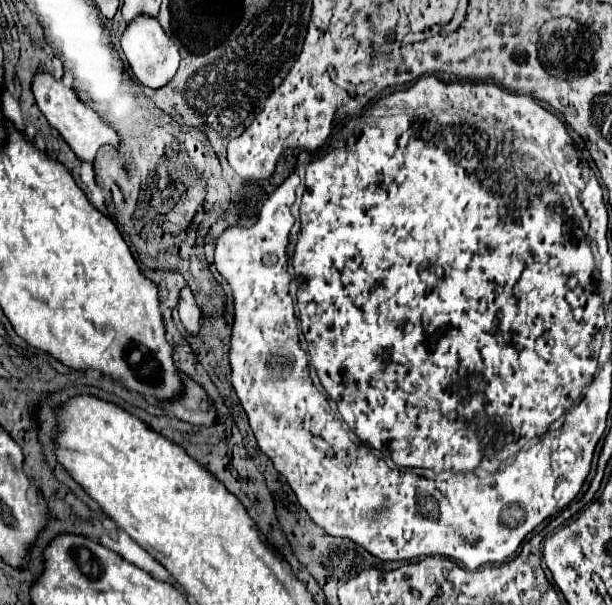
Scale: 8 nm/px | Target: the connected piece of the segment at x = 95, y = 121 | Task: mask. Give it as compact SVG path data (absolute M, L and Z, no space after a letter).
M43 73L35 75L35 79L33 79L33 95L35 95L35 101L37 101L39 109L41 109L41 113L47 117L49 125L59 131L59 135L65 139L65 143L73 149L73 153L81 161L93 163L95 153L99 151L101 145L119 143L117 133L105 121L101 121L101 117L93 109L89 109L85 103L81 103L71 87L67 87L61 81L55 81L51 75L43 75Z

